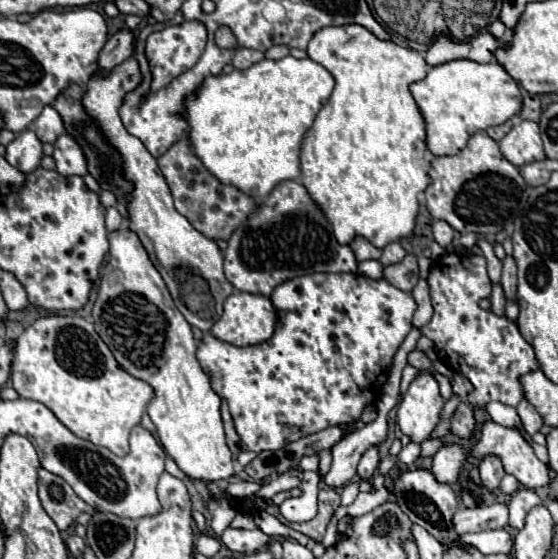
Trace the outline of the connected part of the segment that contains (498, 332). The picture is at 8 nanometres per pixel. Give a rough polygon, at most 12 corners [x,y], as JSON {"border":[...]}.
{"border":[[445,253],[421,333],[473,385],[469,403],[517,407],[537,371],[491,297],[481,255]]}

